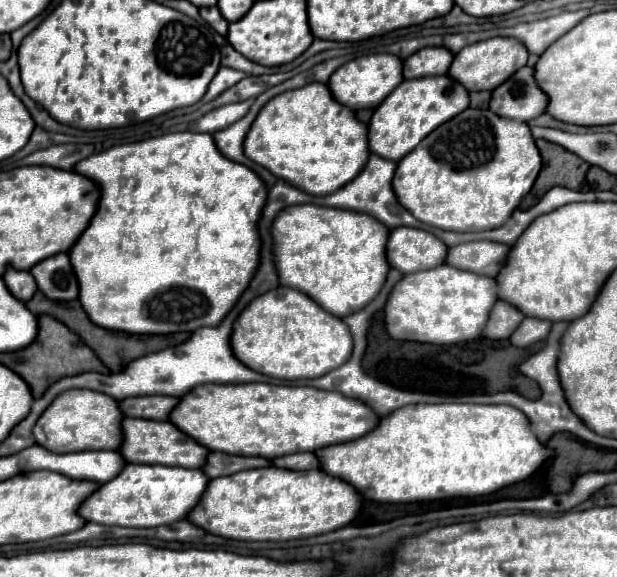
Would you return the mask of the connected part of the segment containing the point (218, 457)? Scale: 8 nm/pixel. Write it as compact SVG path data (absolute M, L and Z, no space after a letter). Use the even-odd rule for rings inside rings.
M209 453L207 463L203 467L205 475L209 479L215 477L225 477L237 471L245 471L245 469L259 469L259 467L269 467L273 465L271 459L263 459L263 457L241 457L241 455L227 455L227 453Z

